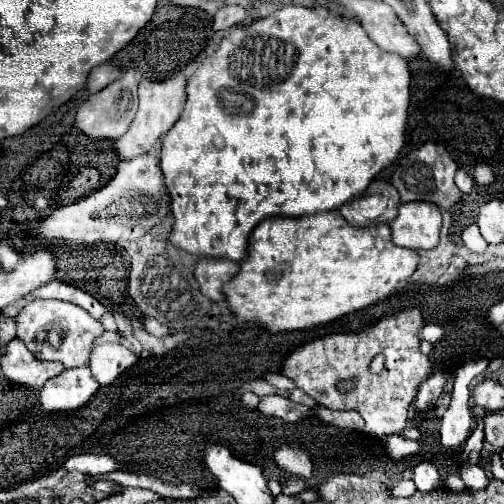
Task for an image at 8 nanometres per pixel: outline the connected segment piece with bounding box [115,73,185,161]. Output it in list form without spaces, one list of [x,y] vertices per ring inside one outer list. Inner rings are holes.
[[[177,73],[175,77],[171,77],[169,81],[163,81],[163,83],[141,81],[139,83],[139,111],[137,111],[129,131],[115,143],[119,161],[127,161],[127,159],[139,157],[139,155],[155,149],[159,145],[161,137],[179,119],[183,105],[185,105],[185,75],[183,73]]]

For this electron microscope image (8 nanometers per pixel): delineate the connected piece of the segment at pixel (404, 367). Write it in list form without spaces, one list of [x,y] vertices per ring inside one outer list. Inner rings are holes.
[[[417,307],[397,311],[389,317],[381,317],[379,321],[367,326],[361,333],[337,333],[337,335],[325,335],[319,339],[313,339],[305,345],[295,347],[281,365],[281,375],[289,377],[297,389],[303,389],[309,397],[317,401],[317,405],[323,405],[333,411],[359,411],[359,415],[365,419],[365,431],[369,435],[387,435],[387,433],[399,433],[405,427],[405,411],[409,409],[415,389],[419,383],[431,373],[431,361],[419,351],[419,333],[423,329],[423,317]],[[383,353],[385,355],[385,367],[381,373],[371,373],[369,365],[371,359]],[[341,381],[351,381],[353,387],[349,391],[339,391]]]

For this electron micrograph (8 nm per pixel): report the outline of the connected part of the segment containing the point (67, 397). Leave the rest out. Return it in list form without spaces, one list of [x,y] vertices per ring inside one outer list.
[[[87,365],[65,369],[63,375],[47,381],[39,403],[43,411],[73,411],[83,407],[97,389],[99,383]]]

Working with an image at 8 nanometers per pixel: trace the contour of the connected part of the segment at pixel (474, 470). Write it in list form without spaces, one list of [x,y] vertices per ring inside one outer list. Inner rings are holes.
[[[463,465],[461,467],[461,479],[463,479],[465,487],[469,487],[469,489],[487,487],[487,483],[489,483],[487,473],[479,465]]]

